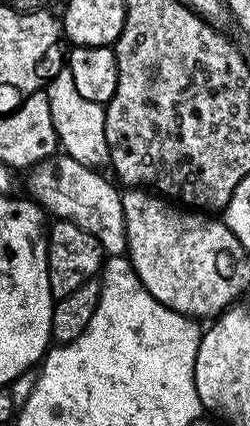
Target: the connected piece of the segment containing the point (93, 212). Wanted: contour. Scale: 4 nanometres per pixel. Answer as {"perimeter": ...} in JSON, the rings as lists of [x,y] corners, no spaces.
{"perimeter":[[[57,153],[27,168],[27,194],[49,216],[56,215],[52,217],[78,225],[78,229],[86,229],[86,233],[90,233],[90,237],[102,245],[105,256],[123,255],[128,249],[128,238],[126,217],[120,200],[122,191],[111,178],[108,180],[100,173],[95,167],[87,167],[85,163],[74,161],[66,154]]]}

